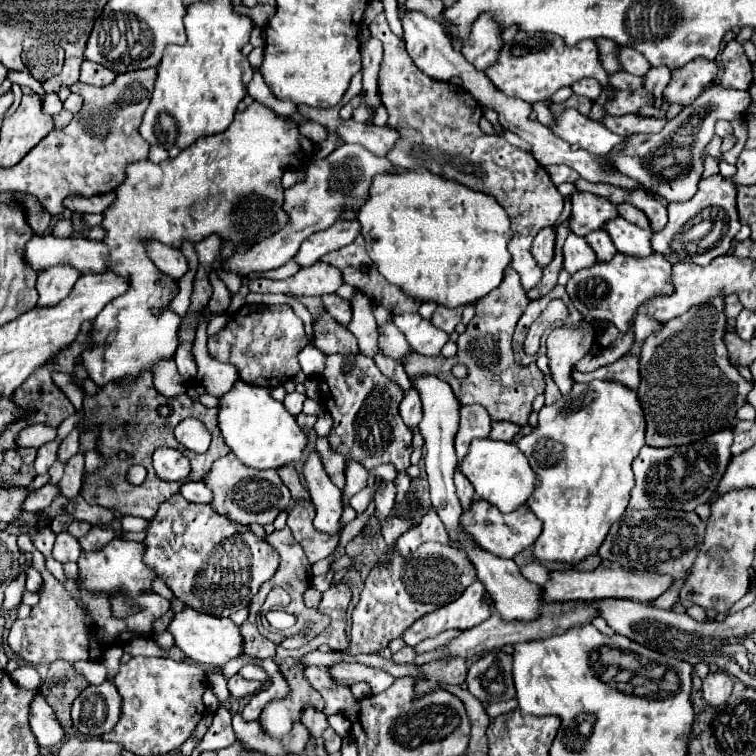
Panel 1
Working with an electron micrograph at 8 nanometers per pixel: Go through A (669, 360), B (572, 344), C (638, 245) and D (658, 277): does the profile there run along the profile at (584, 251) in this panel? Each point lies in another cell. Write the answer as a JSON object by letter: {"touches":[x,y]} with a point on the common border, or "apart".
{"A":"apart","B":"apart","C":"apart","D":{"touches":[585,267]}}

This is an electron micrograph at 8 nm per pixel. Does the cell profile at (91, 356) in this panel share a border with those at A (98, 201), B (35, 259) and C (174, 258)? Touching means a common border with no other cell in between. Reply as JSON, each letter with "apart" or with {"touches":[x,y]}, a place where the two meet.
{"A":{"touches":[110,203]},"B":{"touches":[107,253]},"C":{"touches":[153,261]}}

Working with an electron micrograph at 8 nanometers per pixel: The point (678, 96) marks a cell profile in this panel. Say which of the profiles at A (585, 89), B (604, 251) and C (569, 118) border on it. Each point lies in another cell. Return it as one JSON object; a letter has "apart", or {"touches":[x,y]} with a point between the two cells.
{"A":"apart","B":"apart","C":"apart"}

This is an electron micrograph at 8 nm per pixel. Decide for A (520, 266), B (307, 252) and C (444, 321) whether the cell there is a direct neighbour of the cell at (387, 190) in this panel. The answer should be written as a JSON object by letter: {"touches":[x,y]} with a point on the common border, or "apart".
{"A":{"touches":[477,190]},"B":{"touches":[360,225]},"C":{"touches":[449,307]}}

